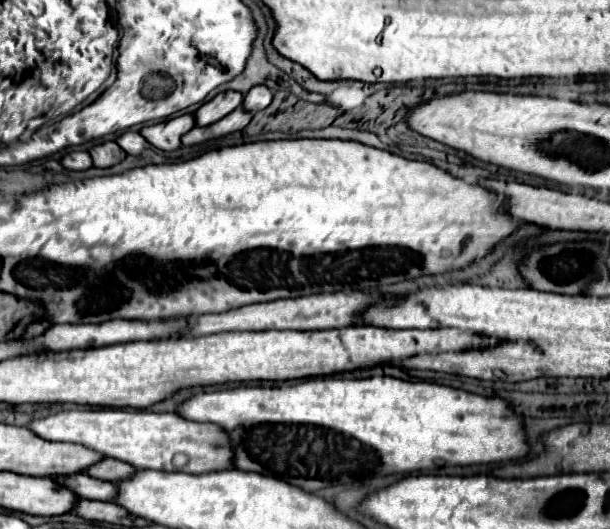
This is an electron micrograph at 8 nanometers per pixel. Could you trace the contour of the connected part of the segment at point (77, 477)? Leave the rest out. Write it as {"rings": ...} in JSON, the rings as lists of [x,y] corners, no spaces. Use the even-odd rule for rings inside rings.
{"rings":[[[73,474],[73,476],[63,476],[57,478],[57,482],[65,484],[69,490],[77,492],[79,498],[87,500],[105,500],[105,502],[115,502],[117,500],[117,484],[115,482],[105,482],[91,478],[87,474]]]}

